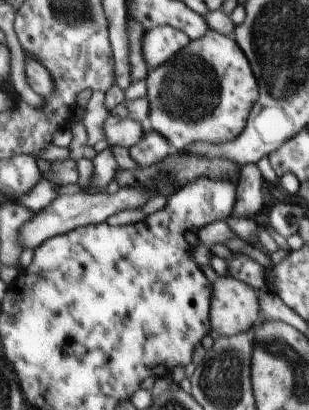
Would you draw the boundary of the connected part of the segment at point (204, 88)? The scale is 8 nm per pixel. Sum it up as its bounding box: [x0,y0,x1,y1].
[146,29,259,152]

